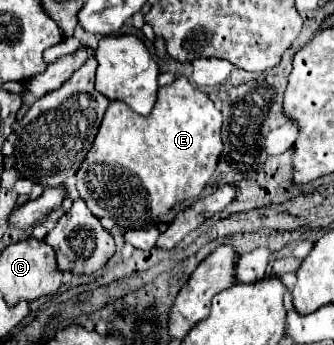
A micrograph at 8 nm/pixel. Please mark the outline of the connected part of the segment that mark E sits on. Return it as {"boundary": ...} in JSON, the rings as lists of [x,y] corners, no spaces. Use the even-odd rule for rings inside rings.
{"boundary":[[[187,77],[159,87],[157,103],[147,117],[133,113],[123,101],[111,101],[93,147],[75,175],[79,197],[95,217],[107,217],[123,229],[155,225],[175,205],[195,201],[205,189],[223,151],[221,123],[221,111]]]}

